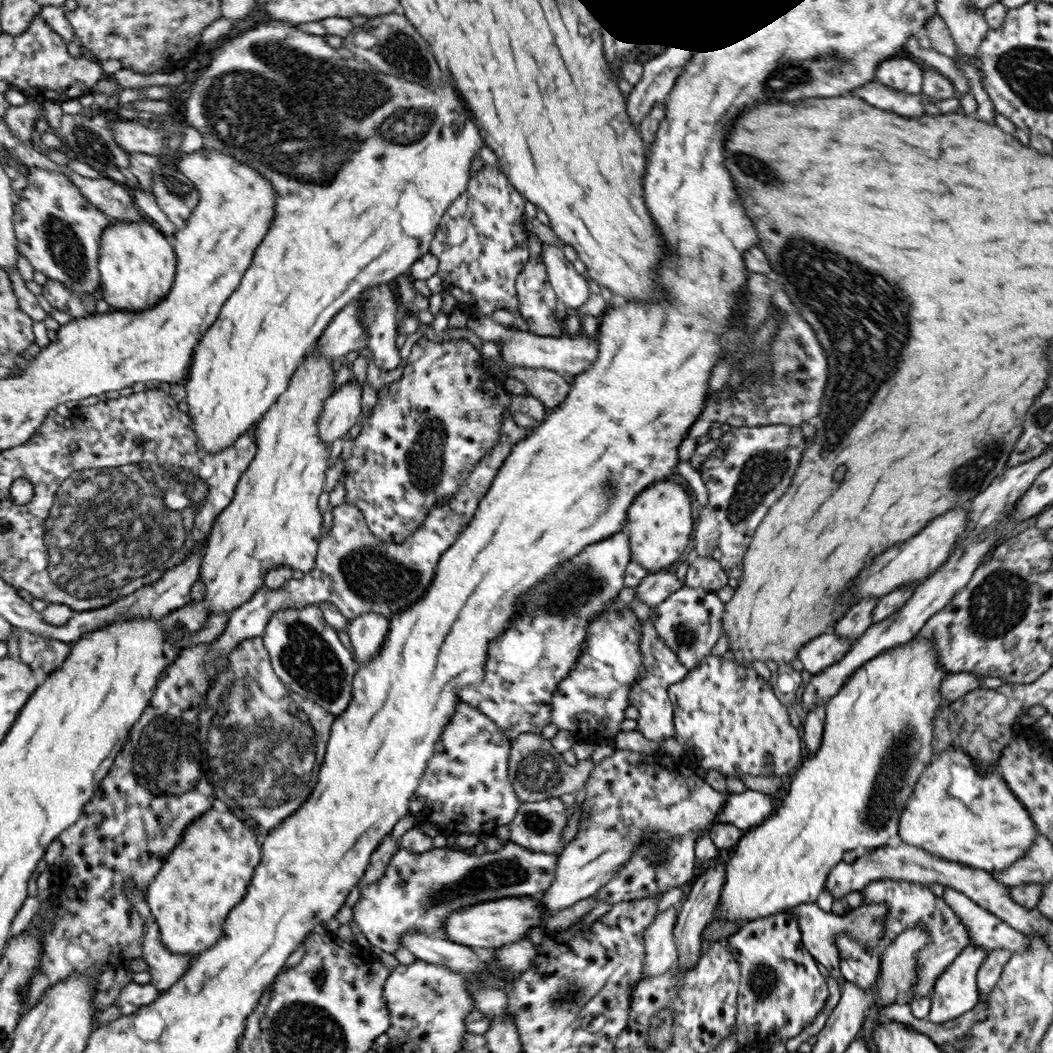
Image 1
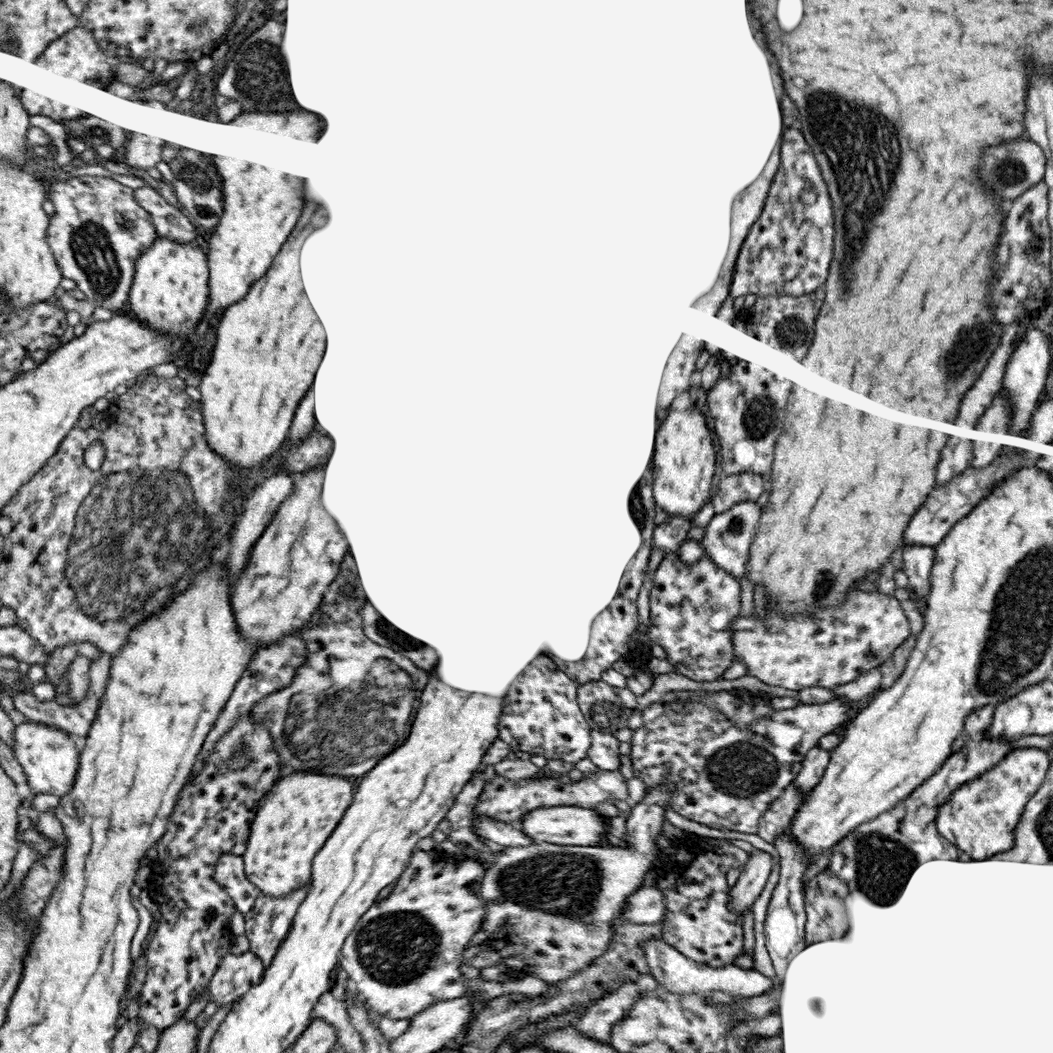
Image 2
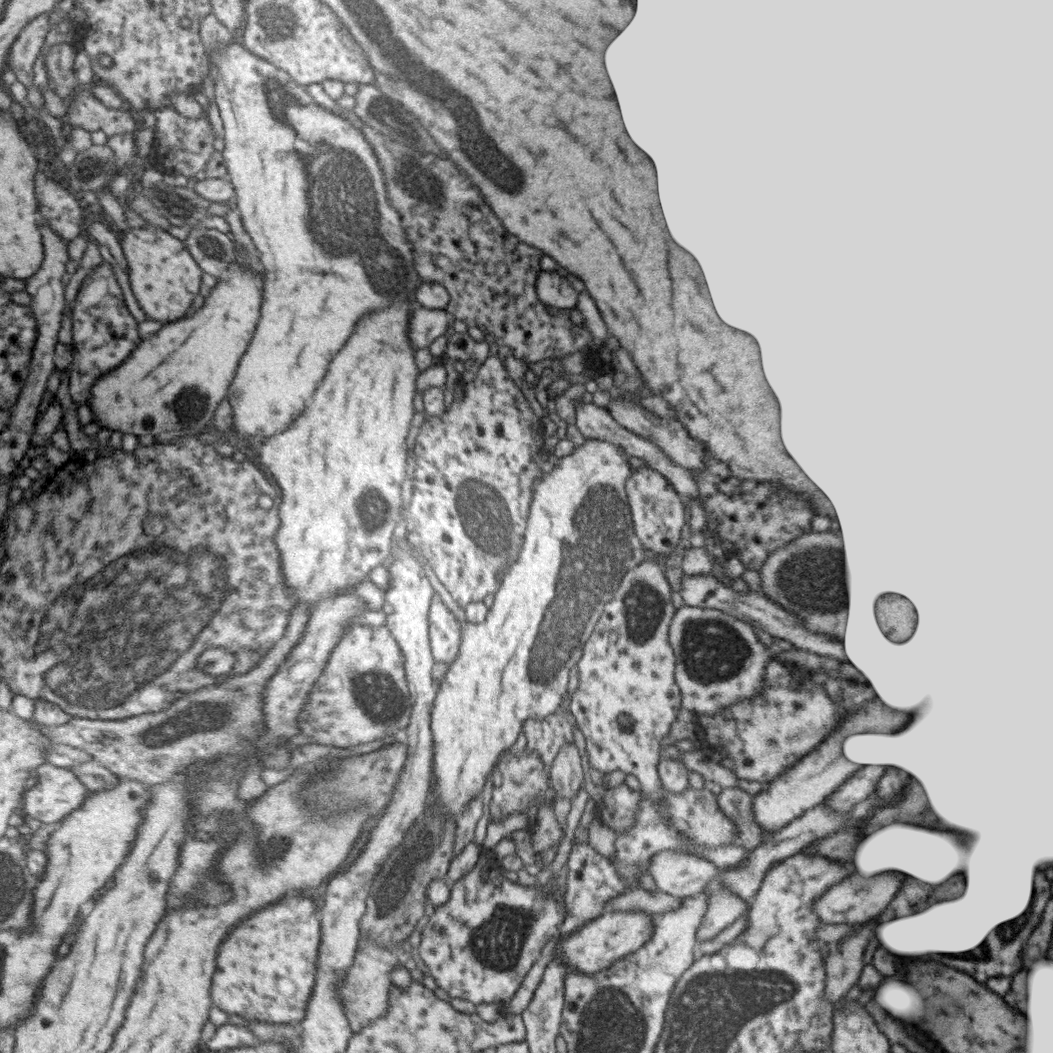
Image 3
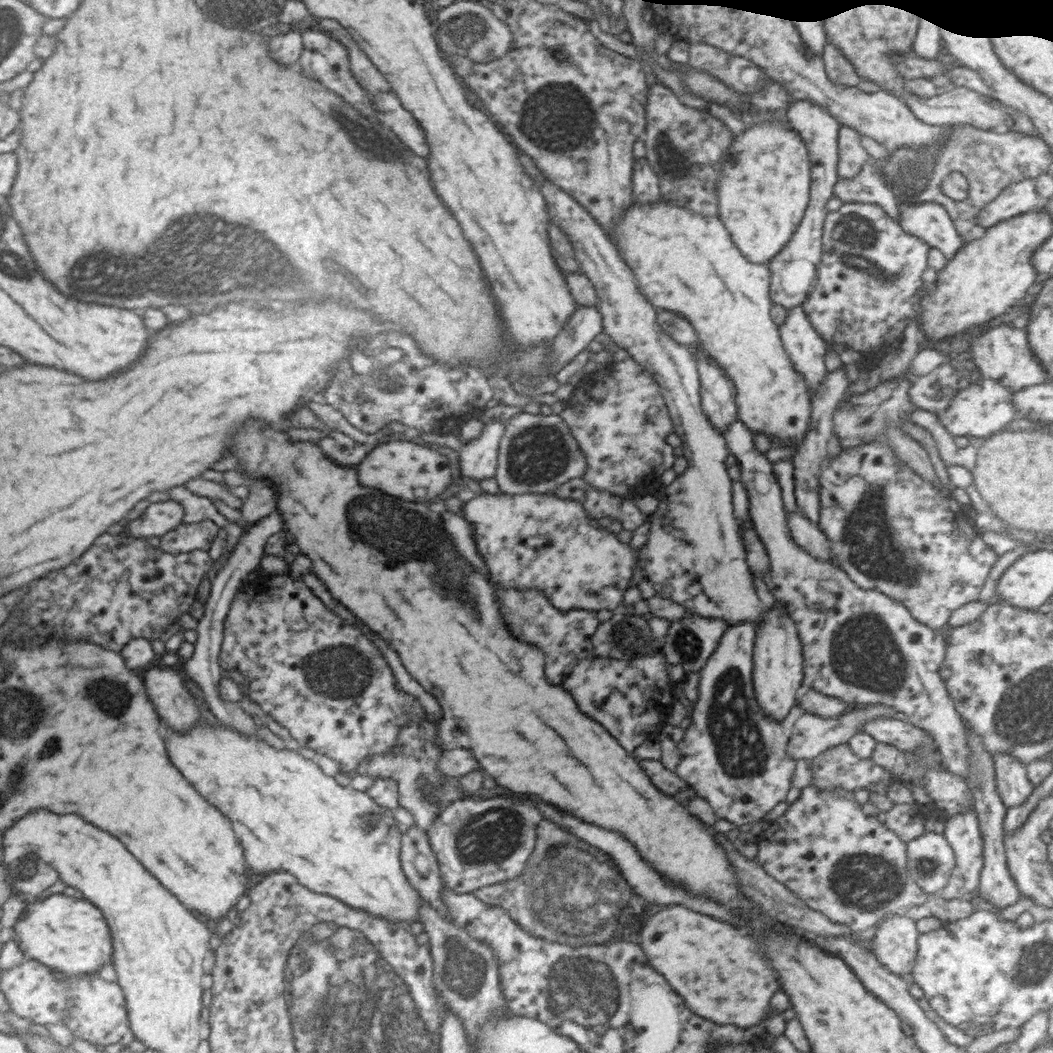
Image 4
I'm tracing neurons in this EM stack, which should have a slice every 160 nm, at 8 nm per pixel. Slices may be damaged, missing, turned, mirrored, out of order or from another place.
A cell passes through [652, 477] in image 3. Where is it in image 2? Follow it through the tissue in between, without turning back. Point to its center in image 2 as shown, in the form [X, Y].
[683, 460]

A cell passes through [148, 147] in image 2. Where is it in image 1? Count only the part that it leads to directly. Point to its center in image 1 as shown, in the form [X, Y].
[135, 136]

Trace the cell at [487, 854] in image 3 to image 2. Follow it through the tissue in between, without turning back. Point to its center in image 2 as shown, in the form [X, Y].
[506, 799]

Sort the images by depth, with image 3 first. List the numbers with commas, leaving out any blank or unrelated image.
3, 4, 1, 2

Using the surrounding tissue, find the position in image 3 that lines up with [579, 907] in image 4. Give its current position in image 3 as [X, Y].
[311, 807]

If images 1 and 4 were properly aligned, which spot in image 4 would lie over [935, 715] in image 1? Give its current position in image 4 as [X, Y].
[664, 180]

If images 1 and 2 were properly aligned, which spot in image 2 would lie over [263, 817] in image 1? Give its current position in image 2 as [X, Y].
[358, 766]

